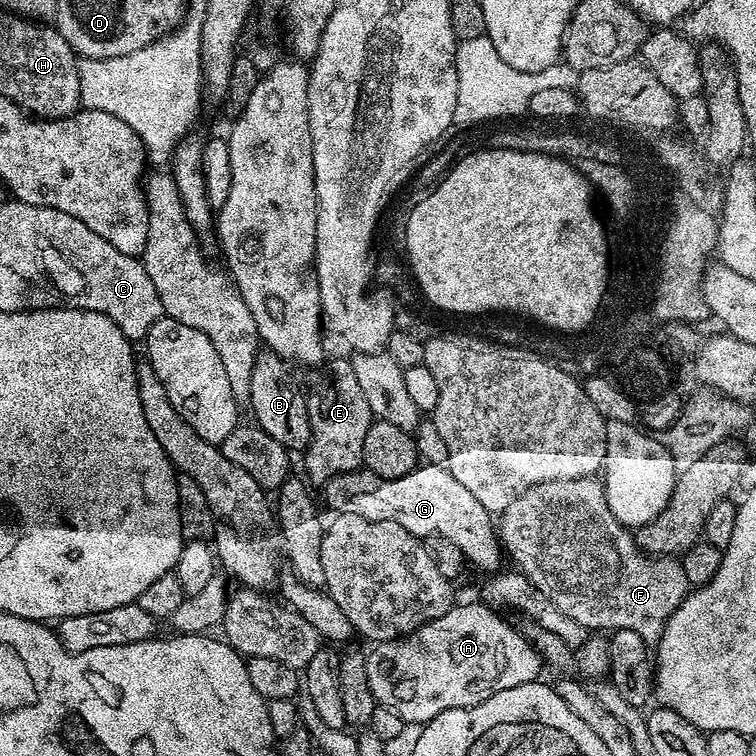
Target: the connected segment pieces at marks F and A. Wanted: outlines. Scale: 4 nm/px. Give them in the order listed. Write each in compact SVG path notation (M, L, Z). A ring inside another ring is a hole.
M596 478L559 481L560 496L544 496L545 485L528 488L505 512L498 516L498 535L503 547L512 555L517 569L524 574L541 597L557 608L561 616L573 619L578 626L600 634L634 630L642 634L649 646L659 641L668 617L688 597L690 585L679 559L653 558L637 543L633 529L626 528L610 510L603 483Z
M487 603L456 604L442 618L398 639L379 641L366 654L367 677L371 692L381 707L394 710L407 722L428 723L448 709L462 709L484 702L494 693L511 687L535 683L544 660L535 645L528 641Z

